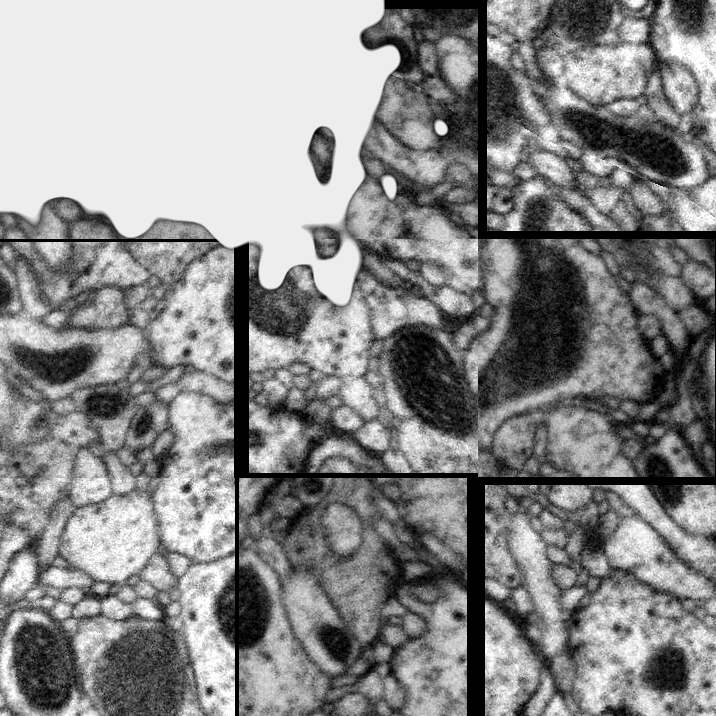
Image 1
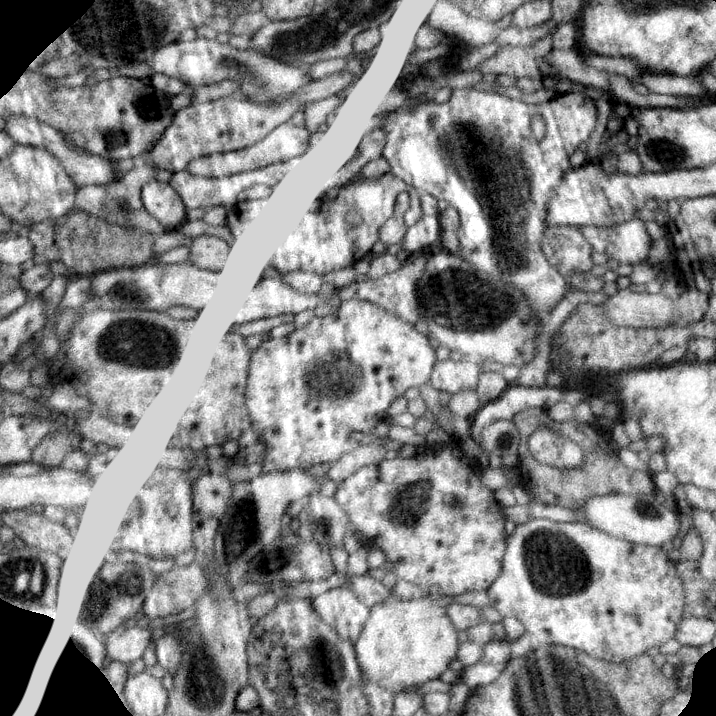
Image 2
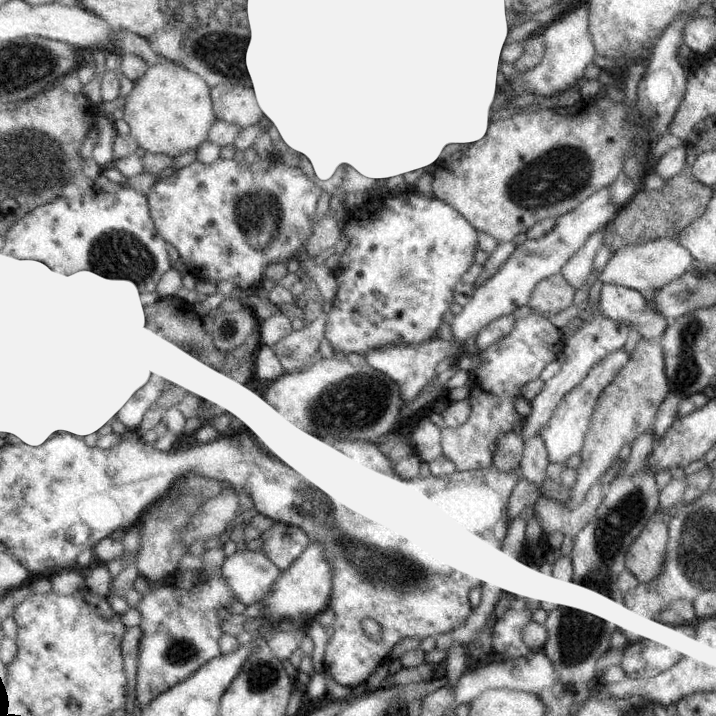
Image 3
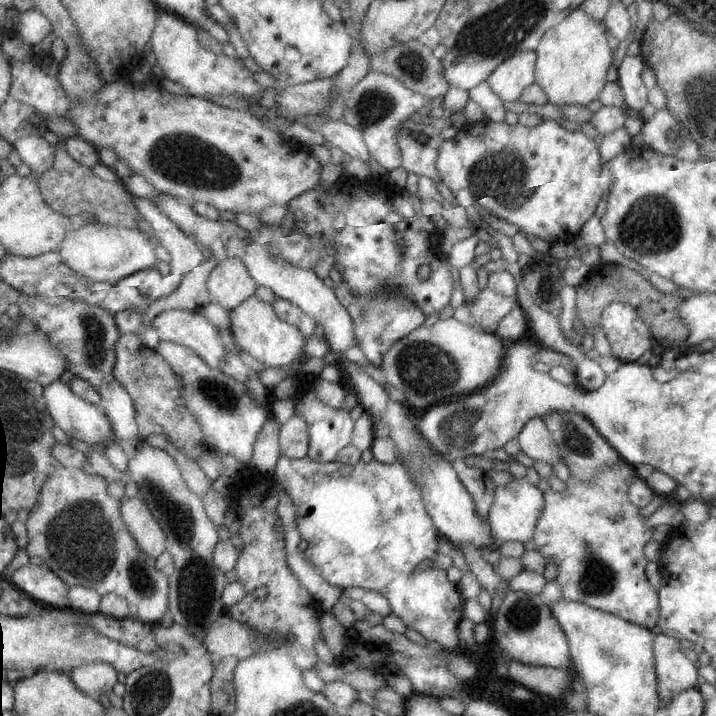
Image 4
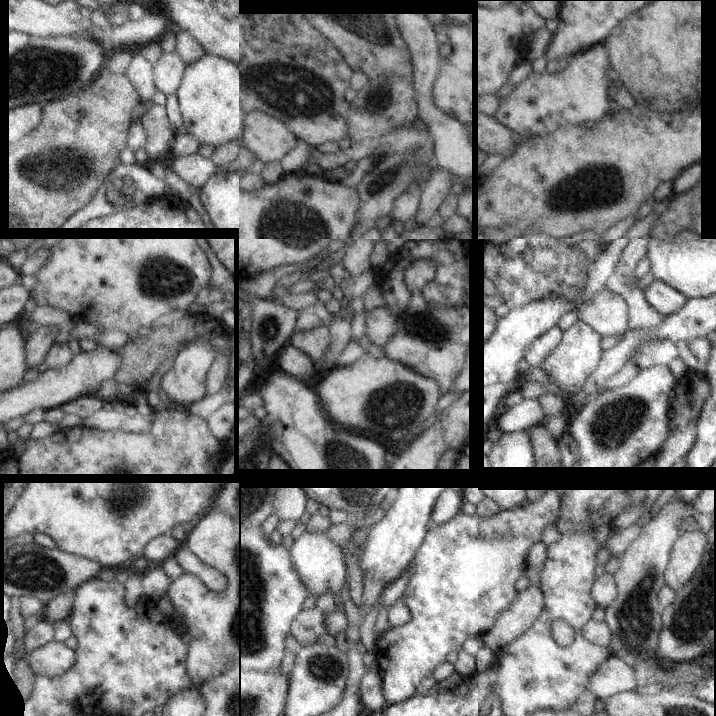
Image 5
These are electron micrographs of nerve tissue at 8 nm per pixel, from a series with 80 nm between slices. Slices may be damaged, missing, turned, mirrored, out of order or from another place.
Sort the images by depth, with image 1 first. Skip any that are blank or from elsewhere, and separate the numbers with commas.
1, 2, 3, 4, 5

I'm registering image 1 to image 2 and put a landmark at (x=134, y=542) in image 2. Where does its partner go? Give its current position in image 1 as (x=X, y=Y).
(x=25, y=260)

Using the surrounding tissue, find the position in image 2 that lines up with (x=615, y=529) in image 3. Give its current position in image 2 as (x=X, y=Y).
(x=299, y=39)

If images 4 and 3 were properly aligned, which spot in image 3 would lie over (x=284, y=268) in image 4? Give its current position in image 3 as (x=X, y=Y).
(x=500, y=292)

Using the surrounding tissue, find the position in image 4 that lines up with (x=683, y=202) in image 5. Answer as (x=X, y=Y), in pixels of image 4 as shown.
(x=90, y=175)

